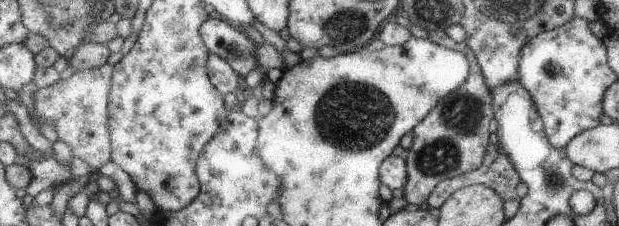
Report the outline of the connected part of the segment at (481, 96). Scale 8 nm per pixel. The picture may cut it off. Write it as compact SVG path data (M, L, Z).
M442 29L429 32L428 39L436 45L460 52L469 63L466 79L450 93L443 95L430 111L411 130L413 142L403 155L406 164L406 181L403 198L408 207L415 209L426 201L440 180L447 180L476 169L483 160L488 142L488 123L492 121L493 109L489 89L473 51L465 42L456 43Z

